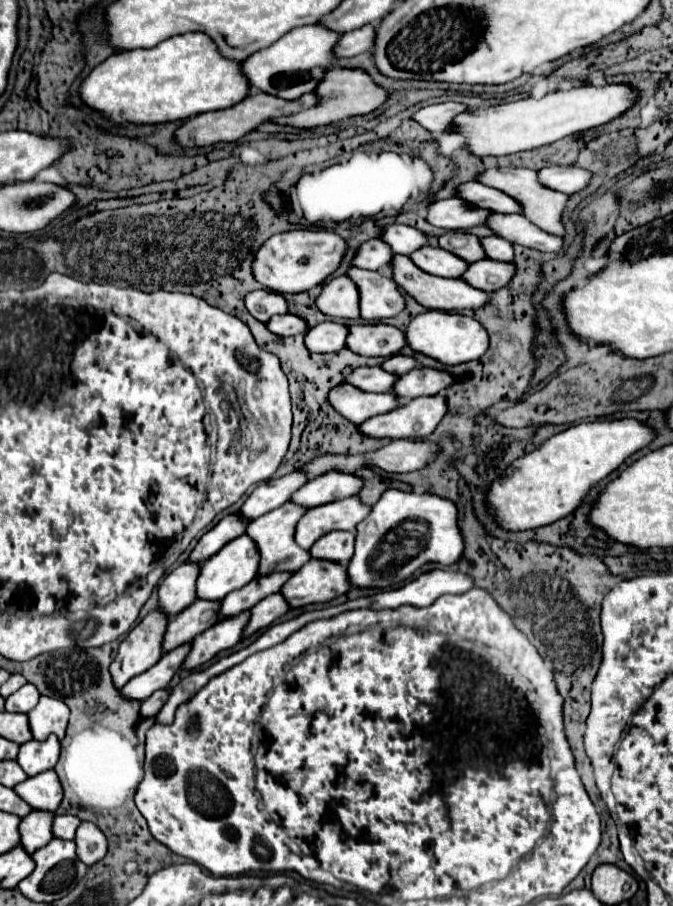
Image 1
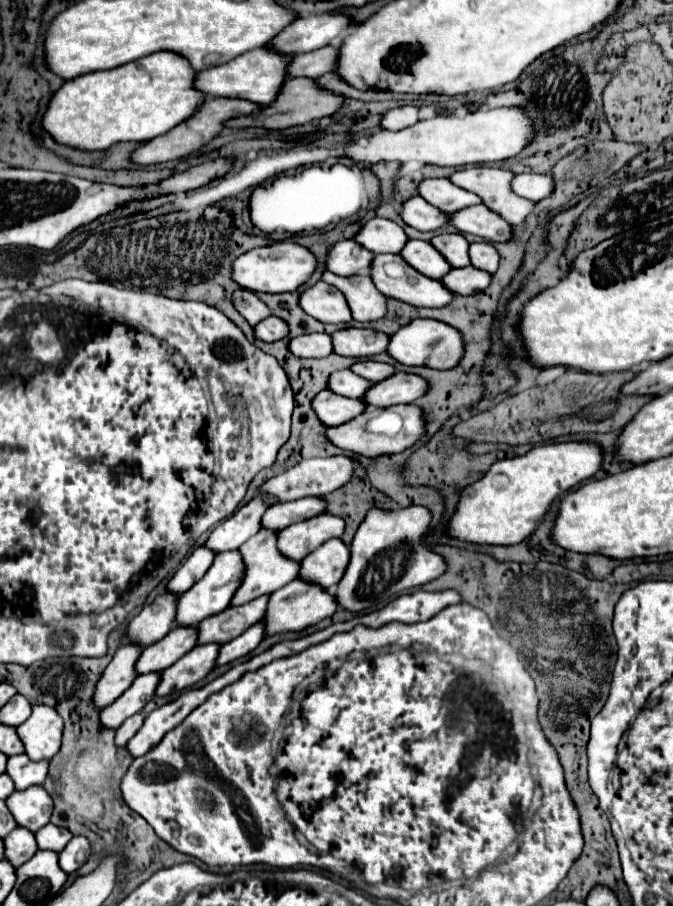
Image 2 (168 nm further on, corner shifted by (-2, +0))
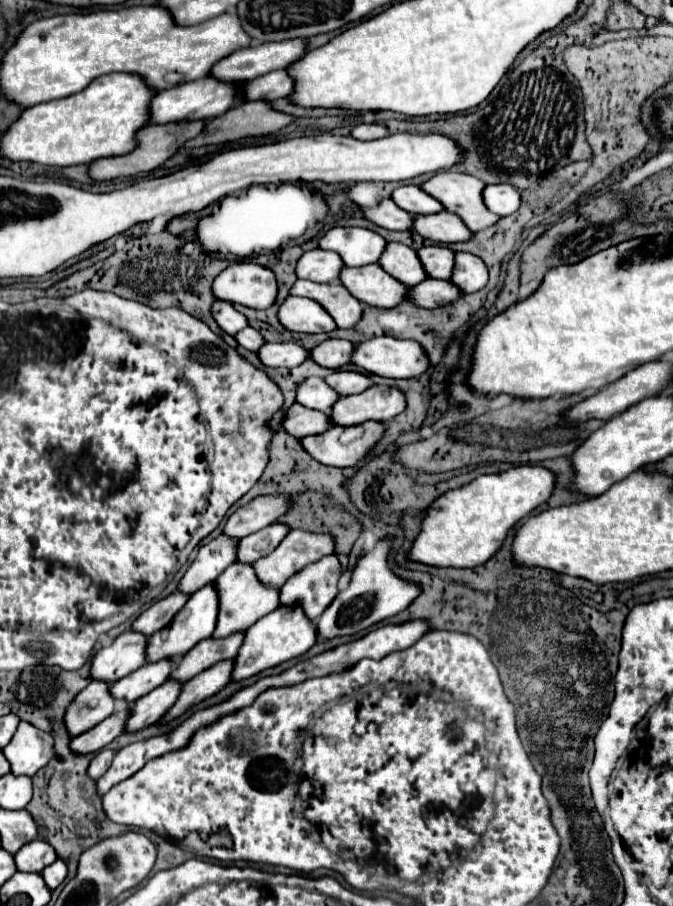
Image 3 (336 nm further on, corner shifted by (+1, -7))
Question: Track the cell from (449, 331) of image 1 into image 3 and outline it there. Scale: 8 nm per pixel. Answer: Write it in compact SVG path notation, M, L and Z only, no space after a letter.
M393 336L371 338L357 344L353 364L361 370L385 378L413 378L429 372L429 354L417 340L399 340Z

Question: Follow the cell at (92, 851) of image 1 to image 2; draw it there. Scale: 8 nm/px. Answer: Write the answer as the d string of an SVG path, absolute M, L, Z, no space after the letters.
M72 837L72 841L60 851L58 855L58 865L64 869L64 873L74 873L78 867L86 863L90 857L90 843L86 837Z

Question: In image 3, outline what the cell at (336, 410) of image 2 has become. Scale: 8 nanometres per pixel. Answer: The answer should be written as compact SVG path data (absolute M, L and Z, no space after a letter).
M293 404L285 416L285 422L283 422L285 430L297 438L303 438L303 436L311 436L311 434L319 434L319 432L325 432L329 426L333 426L331 422L331 416L329 414L323 414L323 412L317 412L313 408L305 408L303 404Z

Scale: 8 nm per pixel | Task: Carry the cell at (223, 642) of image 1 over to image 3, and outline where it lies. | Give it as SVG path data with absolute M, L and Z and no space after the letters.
M167 680L161 686L157 686L155 690L151 690L149 694L141 696L137 702L133 702L131 716L127 720L127 732L139 730L147 724L157 722L177 702L183 686L185 686L185 682Z

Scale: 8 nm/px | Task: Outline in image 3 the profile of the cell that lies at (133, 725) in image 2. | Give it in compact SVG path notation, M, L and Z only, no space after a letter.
M109 748L97 752L95 758L93 758L91 764L89 764L89 776L91 776L91 778L99 778L99 776L109 768L113 756L115 756L115 750L109 750Z

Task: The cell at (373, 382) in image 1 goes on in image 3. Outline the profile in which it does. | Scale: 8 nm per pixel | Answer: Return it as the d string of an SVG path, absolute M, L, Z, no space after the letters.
M309 378L305 380L305 384L301 384L301 388L297 390L297 402L307 406L307 408L315 408L321 410L325 414L329 414L333 410L333 404L339 400L341 396L329 386L325 384L323 378Z

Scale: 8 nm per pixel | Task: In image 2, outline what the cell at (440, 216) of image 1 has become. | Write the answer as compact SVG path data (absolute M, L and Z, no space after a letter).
M422 197L406 199L402 203L400 217L404 219L406 225L410 225L410 227L414 227L418 231L434 231L434 229L448 223L448 215L444 217L444 213L440 209L432 207Z

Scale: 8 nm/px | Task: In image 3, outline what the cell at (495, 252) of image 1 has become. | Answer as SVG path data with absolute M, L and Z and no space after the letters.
M457 252L455 254L455 272L453 272L453 284L457 284L463 292L477 292L481 290L489 280L489 270L485 262L479 256L473 256L469 252Z

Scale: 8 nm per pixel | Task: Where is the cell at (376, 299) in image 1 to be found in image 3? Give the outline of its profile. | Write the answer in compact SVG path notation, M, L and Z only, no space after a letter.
M297 280L291 288L293 296L307 296L317 302L333 316L337 328L353 328L363 316L363 304L345 290L343 284L317 284L309 280Z

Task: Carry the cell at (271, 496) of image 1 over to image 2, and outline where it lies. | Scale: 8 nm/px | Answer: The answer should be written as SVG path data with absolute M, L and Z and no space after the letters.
M252 499L248 505L240 507L228 519L218 523L210 533L210 537L206 539L204 547L208 547L212 553L240 549L244 541L248 541L252 535L260 531L260 519L266 509L268 505L264 501Z

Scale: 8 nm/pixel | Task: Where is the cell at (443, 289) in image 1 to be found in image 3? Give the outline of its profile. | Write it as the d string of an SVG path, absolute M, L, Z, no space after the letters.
M379 264L361 268L343 268L341 282L363 304L377 308L395 308L409 300L409 286L395 280Z

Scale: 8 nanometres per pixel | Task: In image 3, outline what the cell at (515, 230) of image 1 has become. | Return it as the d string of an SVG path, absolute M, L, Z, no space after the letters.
M439 212L429 216L415 216L413 232L431 238L435 242L451 244L451 242L467 242L475 236L473 230L467 228L467 224L461 220L461 216L451 212Z

